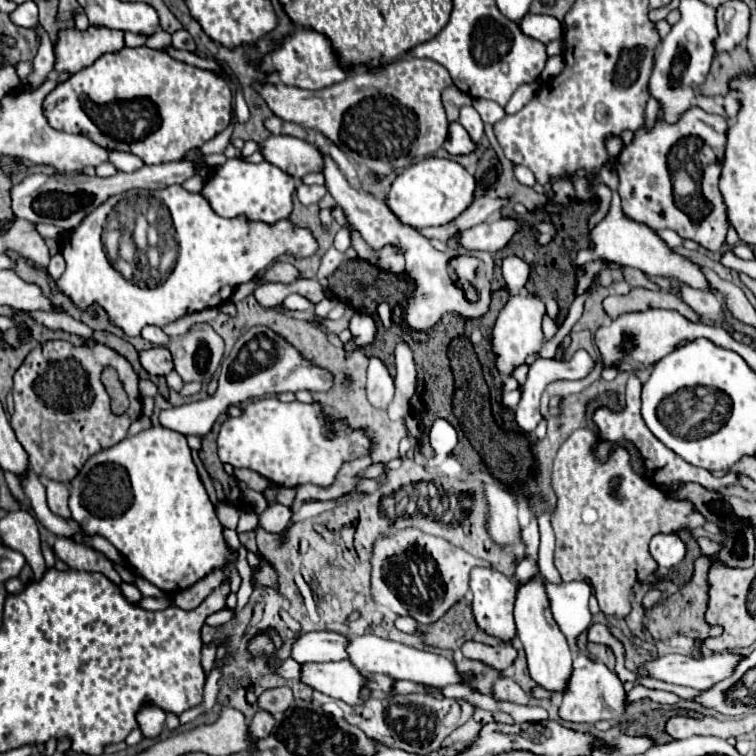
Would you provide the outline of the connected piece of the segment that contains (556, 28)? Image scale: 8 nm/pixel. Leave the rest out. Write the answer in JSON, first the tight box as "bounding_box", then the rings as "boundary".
{"bounding_box":[520,13,562,43],"boundary":[[[526,13],[524,19],[520,21],[520,29],[524,35],[534,37],[542,43],[550,43],[550,41],[562,37],[562,23],[552,15]]]}

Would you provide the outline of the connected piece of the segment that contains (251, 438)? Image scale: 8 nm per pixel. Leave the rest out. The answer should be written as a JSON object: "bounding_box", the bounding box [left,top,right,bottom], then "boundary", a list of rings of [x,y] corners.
{"bounding_box":[218,397,370,487],"boundary":[[[264,397],[254,403],[244,405],[242,415],[228,417],[222,423],[220,433],[218,433],[218,455],[220,455],[222,463],[228,463],[236,469],[242,469],[242,467],[252,469],[252,471],[260,473],[262,477],[274,481],[280,487],[298,487],[304,483],[328,487],[334,481],[334,477],[344,461],[368,455],[368,449],[370,449],[368,437],[362,431],[350,431],[346,427],[346,423],[340,423],[340,433],[332,433],[324,423],[322,407],[318,403],[314,403],[314,405],[306,405],[300,401],[282,403],[276,397]]]}

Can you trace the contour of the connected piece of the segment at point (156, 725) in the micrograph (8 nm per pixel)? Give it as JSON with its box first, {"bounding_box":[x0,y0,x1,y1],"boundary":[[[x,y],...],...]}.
{"bounding_box":[136,705,166,737],"boundary":[[[144,705],[144,709],[136,713],[136,721],[144,737],[156,737],[164,729],[164,719],[166,713],[156,705]]]}

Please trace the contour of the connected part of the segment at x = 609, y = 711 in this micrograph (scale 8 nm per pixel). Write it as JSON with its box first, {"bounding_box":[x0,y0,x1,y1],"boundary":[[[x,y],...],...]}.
{"bounding_box":[560,655,632,723],"boundary":[[[576,655],[574,657],[574,673],[568,683],[568,689],[564,693],[564,699],[560,703],[560,717],[562,721],[570,723],[590,723],[596,721],[610,721],[610,723],[622,723],[632,721],[626,713],[626,691],[622,687],[622,681],[618,675],[614,675],[604,663],[594,663],[588,655]]]}

